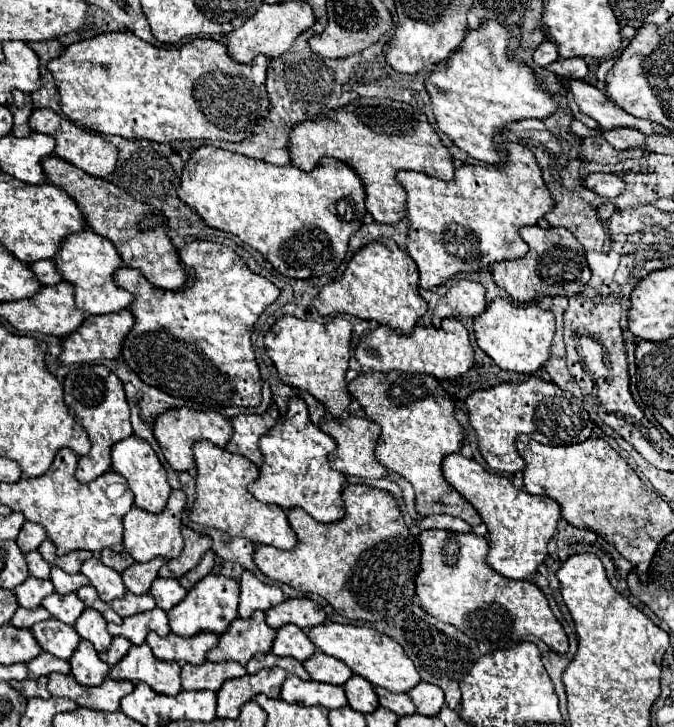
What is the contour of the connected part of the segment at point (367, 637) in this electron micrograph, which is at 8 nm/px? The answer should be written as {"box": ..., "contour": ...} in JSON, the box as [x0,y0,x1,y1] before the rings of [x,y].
{"box":[307,624,421,692],"contour":[[[321,624],[321,626],[309,628],[307,636],[317,646],[317,650],[321,650],[323,654],[329,654],[333,658],[339,658],[353,670],[353,674],[363,676],[373,686],[381,686],[389,692],[409,692],[411,688],[415,688],[421,682],[419,672],[415,670],[413,662],[403,652],[403,648],[397,646],[397,642],[391,640],[389,636],[379,634],[369,626]]]}

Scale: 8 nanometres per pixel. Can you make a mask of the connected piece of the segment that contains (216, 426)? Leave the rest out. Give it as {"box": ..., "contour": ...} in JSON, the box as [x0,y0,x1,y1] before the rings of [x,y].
{"box":[153,408,233,472],"contour":[[[173,408],[159,414],[153,422],[153,436],[165,456],[165,460],[171,464],[177,472],[193,472],[195,460],[193,460],[193,442],[197,440],[209,440],[217,446],[225,446],[229,438],[233,436],[233,428],[227,418],[223,418],[217,412],[197,412],[193,408]]]}

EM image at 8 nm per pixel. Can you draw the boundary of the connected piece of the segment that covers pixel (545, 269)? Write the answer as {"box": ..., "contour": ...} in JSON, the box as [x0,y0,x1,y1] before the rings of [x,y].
{"box":[491,226,591,302],"contour":[[[527,226],[519,230],[521,238],[529,246],[529,254],[509,262],[493,262],[491,272],[497,286],[507,290],[515,302],[531,302],[541,296],[573,296],[581,294],[587,286],[591,272],[585,260],[585,250],[577,238],[565,228],[541,228]]]}

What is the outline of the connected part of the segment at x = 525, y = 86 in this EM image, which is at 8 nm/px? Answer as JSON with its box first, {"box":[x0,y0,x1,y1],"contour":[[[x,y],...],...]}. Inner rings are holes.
{"box":[425,20,557,164],"contour":[[[485,20],[479,28],[467,30],[461,46],[425,78],[425,90],[431,98],[437,128],[471,158],[499,164],[501,154],[495,150],[495,136],[507,122],[521,118],[547,118],[555,112],[557,102],[537,82],[533,70],[509,58],[509,32],[495,20]]]}

